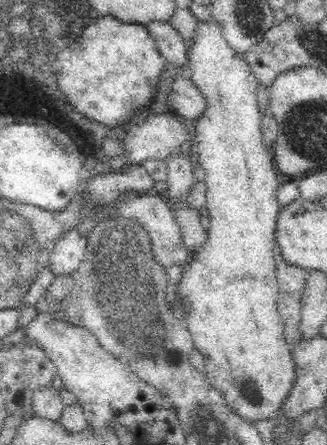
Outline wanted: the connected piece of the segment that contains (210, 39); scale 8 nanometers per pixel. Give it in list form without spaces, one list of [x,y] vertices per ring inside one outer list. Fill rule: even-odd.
[[[211,16],[208,20],[196,20],[196,28],[190,36],[191,44],[187,48],[188,66],[192,70],[191,82],[200,91],[204,97],[204,108],[200,112],[200,116],[196,118],[195,134],[192,138],[195,162],[201,164],[205,170],[205,184],[206,189],[206,204],[205,207],[209,212],[210,218],[209,233],[206,242],[202,245],[200,250],[197,250],[196,256],[189,264],[188,268],[184,269],[184,276],[181,282],[181,292],[189,298],[191,302],[191,309],[189,313],[185,314],[185,320],[188,323],[189,331],[193,336],[193,345],[202,356],[205,357],[204,375],[210,379],[210,384],[214,388],[218,388],[218,392],[222,395],[222,399],[227,404],[234,414],[242,418],[246,422],[250,422],[255,426],[255,422],[262,422],[262,420],[273,421],[273,423],[284,417],[285,400],[289,397],[291,390],[295,383],[295,364],[291,353],[291,345],[286,340],[285,323],[277,311],[278,287],[277,276],[275,269],[274,253],[277,246],[277,224],[282,209],[282,204],[279,201],[279,183],[276,179],[276,170],[272,163],[272,153],[263,142],[263,134],[261,131],[261,111],[258,105],[258,87],[257,79],[252,75],[249,65],[245,61],[244,53],[236,50],[230,46],[227,36],[225,36],[225,24],[221,21],[216,21],[216,17]]]

